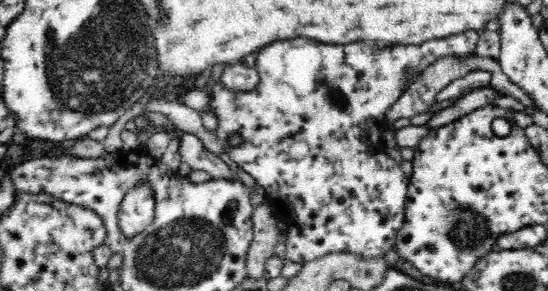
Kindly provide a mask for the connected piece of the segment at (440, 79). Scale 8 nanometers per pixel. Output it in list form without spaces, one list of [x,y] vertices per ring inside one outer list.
[[[476,54],[467,59],[456,59],[456,57],[447,56],[436,59],[430,66],[427,66],[421,72],[420,76],[410,84],[410,86],[400,95],[400,98],[388,109],[386,120],[392,124],[395,120],[398,120],[398,118],[410,119],[412,116],[416,116],[416,114],[426,112],[433,101],[436,101],[436,95],[441,90],[444,90],[452,80],[462,78],[473,70],[486,70],[486,72],[490,72],[492,75],[490,85],[494,87],[494,89],[501,93],[511,95],[519,100],[525,107],[532,106],[532,99],[517,84],[514,84],[506,74],[504,74],[498,58],[481,57]]]

